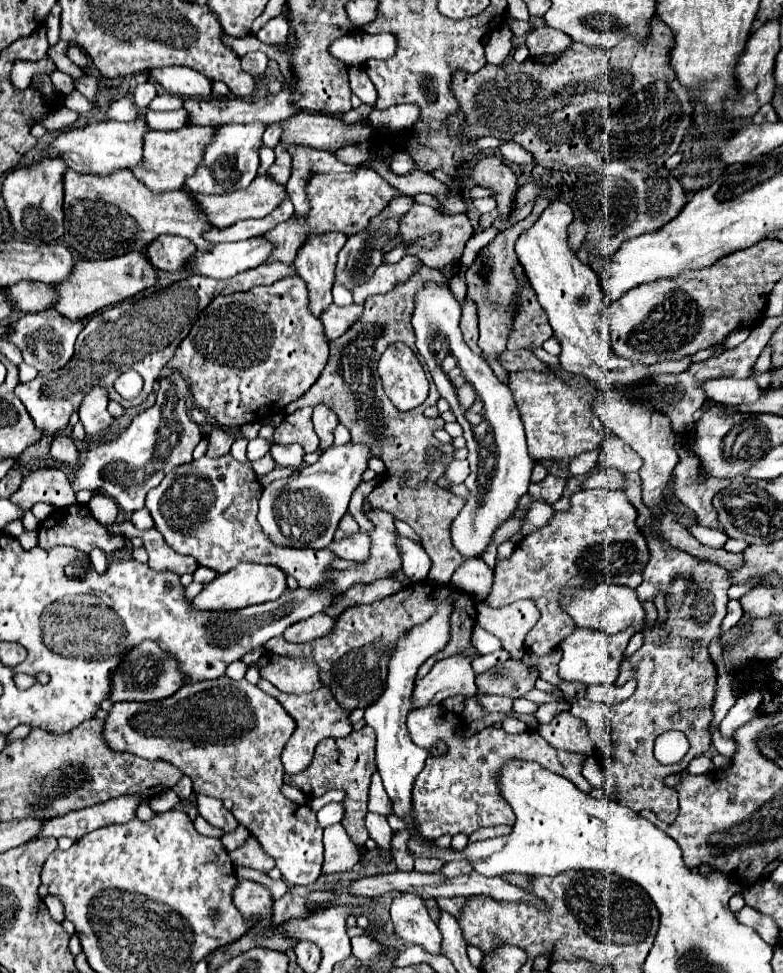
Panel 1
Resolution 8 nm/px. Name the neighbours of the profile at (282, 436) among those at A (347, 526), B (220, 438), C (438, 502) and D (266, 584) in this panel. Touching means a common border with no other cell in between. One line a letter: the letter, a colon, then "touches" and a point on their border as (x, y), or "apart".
A: apart
B: apart
C: touches (298, 408)
D: apart

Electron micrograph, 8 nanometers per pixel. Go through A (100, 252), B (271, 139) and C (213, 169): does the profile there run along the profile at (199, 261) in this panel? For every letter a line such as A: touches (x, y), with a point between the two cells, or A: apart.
A: touches (207, 251)
B: apart
C: apart

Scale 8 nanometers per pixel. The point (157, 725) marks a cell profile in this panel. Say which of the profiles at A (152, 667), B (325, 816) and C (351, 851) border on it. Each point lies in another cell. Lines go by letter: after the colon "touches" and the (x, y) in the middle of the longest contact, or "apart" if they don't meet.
A: touches (150, 700)
B: touches (318, 821)
C: touches (323, 850)

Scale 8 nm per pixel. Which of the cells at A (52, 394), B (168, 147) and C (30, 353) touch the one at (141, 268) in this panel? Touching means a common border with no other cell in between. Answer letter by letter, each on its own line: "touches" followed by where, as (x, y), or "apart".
A: touches (114, 304)
B: apart
C: touches (65, 315)

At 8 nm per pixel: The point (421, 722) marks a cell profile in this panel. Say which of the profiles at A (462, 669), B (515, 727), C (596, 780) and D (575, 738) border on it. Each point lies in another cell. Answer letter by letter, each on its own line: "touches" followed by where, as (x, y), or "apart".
A: touches (427, 705)
B: touches (512, 733)
C: touches (584, 775)
D: touches (557, 747)

